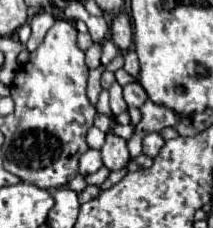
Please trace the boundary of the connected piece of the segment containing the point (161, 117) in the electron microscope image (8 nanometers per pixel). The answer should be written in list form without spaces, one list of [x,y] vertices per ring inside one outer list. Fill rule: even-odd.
[[[147,100],[143,106],[141,106],[141,122],[137,126],[137,134],[143,136],[147,132],[161,132],[163,128],[167,126],[175,126],[179,116],[177,112],[173,112],[171,108],[165,108],[165,106],[159,106],[151,100]]]

